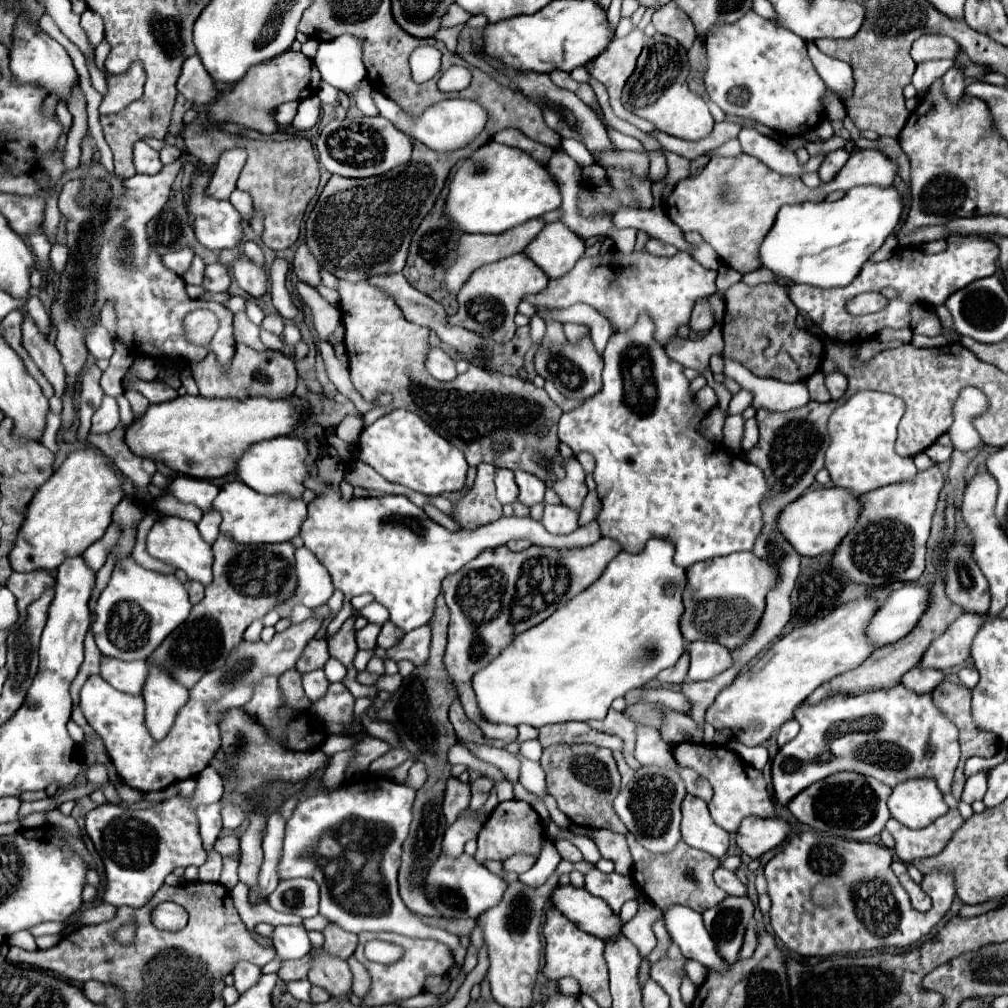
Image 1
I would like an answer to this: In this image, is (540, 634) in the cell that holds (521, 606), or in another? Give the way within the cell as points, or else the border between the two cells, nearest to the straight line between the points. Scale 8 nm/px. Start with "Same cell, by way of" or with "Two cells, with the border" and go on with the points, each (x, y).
Two cells, with the border (503, 650), (513, 641), (513, 637), (524, 633), (527, 629), (532, 629), (535, 625), (541, 624), (556, 611), (556, 608), (561, 608), (567, 603)

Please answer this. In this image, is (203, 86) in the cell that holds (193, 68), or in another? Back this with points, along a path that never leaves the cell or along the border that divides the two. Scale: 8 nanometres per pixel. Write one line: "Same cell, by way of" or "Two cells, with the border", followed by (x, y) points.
Same cell, by way of (200, 75)

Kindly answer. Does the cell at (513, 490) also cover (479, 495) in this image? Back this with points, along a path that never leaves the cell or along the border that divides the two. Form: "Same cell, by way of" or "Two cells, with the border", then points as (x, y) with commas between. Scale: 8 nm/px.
Two cells, with the border (498, 468), (494, 482), (496, 485), (496, 498), (497, 501), (501, 503), (502, 506)

